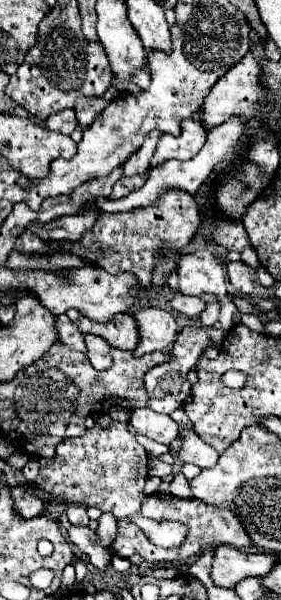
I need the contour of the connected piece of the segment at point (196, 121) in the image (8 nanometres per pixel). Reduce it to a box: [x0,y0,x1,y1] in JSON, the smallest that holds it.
[150,114,206,170]

